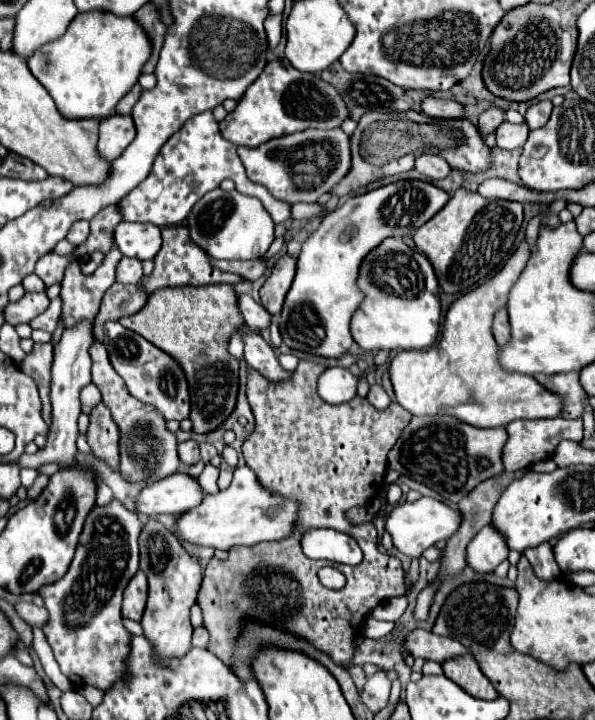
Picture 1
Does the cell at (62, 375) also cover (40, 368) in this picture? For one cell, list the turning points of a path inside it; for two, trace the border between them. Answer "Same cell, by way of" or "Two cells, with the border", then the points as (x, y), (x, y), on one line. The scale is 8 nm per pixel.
Two cells, with the border (49, 427), (52, 425), (52, 405), (50, 400), (50, 392), (52, 381), (51, 371), (54, 359), (54, 346)

